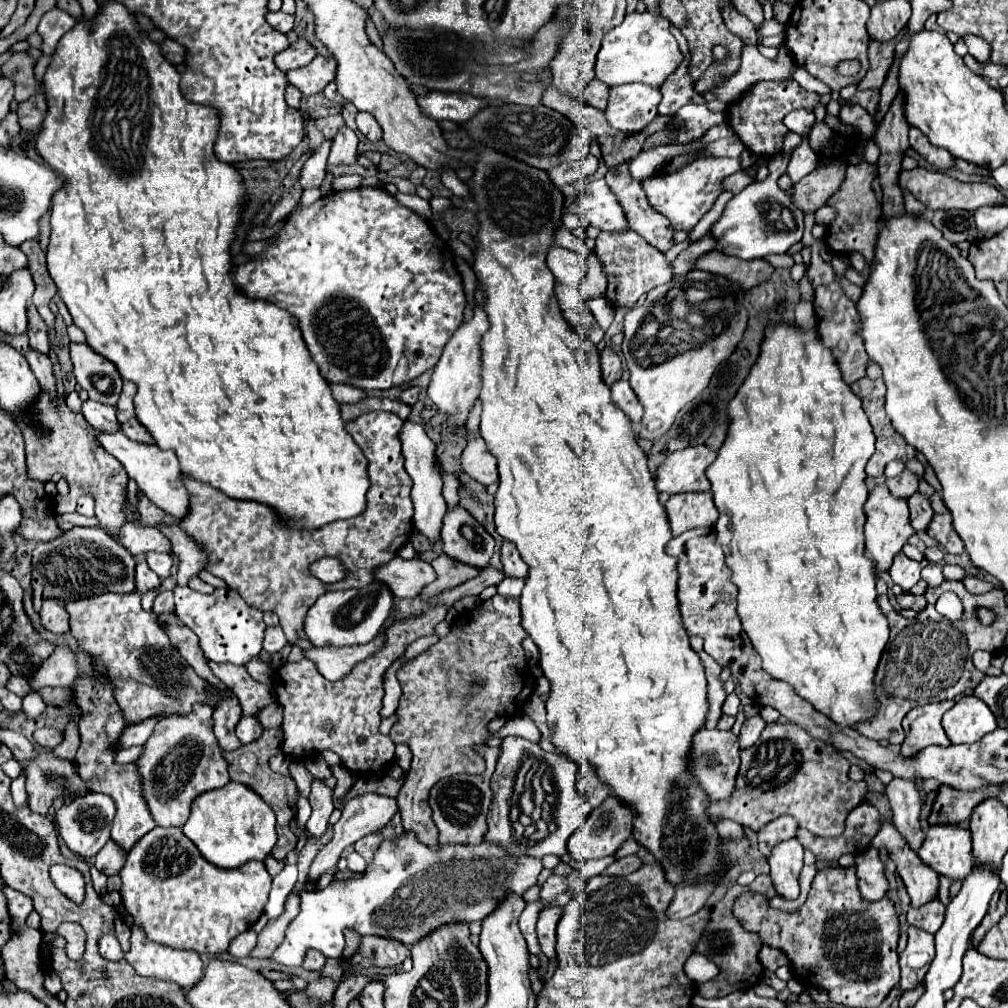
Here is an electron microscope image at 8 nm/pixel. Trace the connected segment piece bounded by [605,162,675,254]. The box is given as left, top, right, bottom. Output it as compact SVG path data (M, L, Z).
M621 162L619 166L609 168L605 180L617 196L629 226L637 234L641 234L651 246L665 254L671 250L671 246L675 246L673 230L669 230L669 222L665 222L665 218L661 218L661 214L657 214L657 210L649 206L643 184L641 180L635 180L631 176L629 164L631 162Z

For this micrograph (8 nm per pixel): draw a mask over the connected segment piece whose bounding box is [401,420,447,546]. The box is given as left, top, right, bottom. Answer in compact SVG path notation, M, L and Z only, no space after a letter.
M409 420L403 422L401 428L401 446L403 446L403 456L405 456L405 470L413 480L413 490L411 490L411 498L415 504L415 516L413 516L413 526L429 538L431 546L435 546L439 542L439 530L441 530L441 518L447 510L447 502L441 496L441 478L439 474L433 470L433 462L435 462L435 444L429 440L427 432L423 430L421 424L413 424Z

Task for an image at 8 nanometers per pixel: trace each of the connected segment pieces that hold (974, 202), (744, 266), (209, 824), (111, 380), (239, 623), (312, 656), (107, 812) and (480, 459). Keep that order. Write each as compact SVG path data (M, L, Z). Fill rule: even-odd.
M915 168L915 170L901 170L899 174L901 188L907 188L917 200L921 200L929 210L977 210L981 206L995 206L1005 204L1005 196L987 182L961 182L957 178L951 178L945 172L933 172L927 168Z
M711 250L695 260L693 270L721 274L721 276L737 282L743 290L749 290L749 288L765 282L771 276L773 266L761 258L741 260L741 258L733 258L729 254L721 254L719 250Z
M229 782L221 790L209 790L209 794L195 798L183 832L199 848L205 860L221 868L237 868L249 860L263 860L277 842L273 810L269 810L249 786L237 782Z
M71 344L73 374L77 384L89 392L89 398L101 404L117 406L123 378L113 362L101 358L89 344Z
M175 586L175 614L199 636L205 656L213 662L229 662L245 666L261 652L263 644L263 612L253 610L231 588L219 588L213 594L201 594L191 588Z
M379 634L369 644L357 644L357 646L347 646L347 648L335 648L335 646L311 648L311 650L305 650L305 656L317 664L319 672L327 680L335 682L335 680L343 678L345 674L349 674L349 670L357 662L369 658L371 654L377 654L377 650L381 650L381 646L385 646L385 642L387 642L385 634Z
M87 794L85 798L79 798L71 804L65 804L63 808L59 808L55 814L55 820L61 828L61 838L71 848L71 852L93 858L105 846L105 842L111 838L113 816L115 816L115 804L111 798L107 798L105 794Z
M479 398L475 401L469 422L465 424L465 432L467 432L467 448L461 454L461 466L463 470L477 482L481 482L483 486L489 486L493 482L499 480L497 476L497 462L495 456L491 456L487 452L487 446L483 442L483 438L479 436L477 428L479 428L479 416L481 416L482 404Z

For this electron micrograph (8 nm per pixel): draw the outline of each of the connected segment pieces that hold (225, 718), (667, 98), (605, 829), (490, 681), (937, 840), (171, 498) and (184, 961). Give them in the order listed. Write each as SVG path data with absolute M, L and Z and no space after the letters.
M205 682L205 692L219 696L219 706L215 708L213 720L215 720L215 736L219 740L221 750L237 750L241 742L235 738L235 726L241 718L241 704L239 698L233 694L233 690L227 686L227 694L223 694L215 684Z
M671 26L671 30L673 30L679 50L683 52L685 58L683 58L681 66L673 74L669 74L669 78L665 78L665 82L659 88L663 94L663 100L659 104L659 114L675 114L685 104L705 104L703 96L693 90L693 80L687 74L687 64L689 64L687 40L683 38L683 34L675 26Z
M609 794L603 800L603 804L589 814L585 824L571 834L571 838L567 842L567 850L573 860L587 862L593 858L605 858L609 854L615 854L617 848L631 836L633 836L633 810L629 810L625 806L625 802L617 802L617 798L613 798L613 794Z
M495 594L493 598L481 602L477 608L461 614L451 624L449 636L441 638L437 644L429 646L421 656L413 662L405 664L397 672L397 680L403 688L399 708L397 708L397 724L391 728L389 736L397 744L405 744L413 752L411 770L407 780L397 796L399 812L405 830L411 830L419 836L419 840L431 848L437 846L437 826L433 824L433 812L429 810L429 790L447 776L467 772L467 774L483 774L485 760L479 752L475 752L477 744L487 744L491 732L487 724L497 716L515 716L523 712L523 706L535 692L535 676L525 660L525 652L521 648L521 640L525 638L525 630L521 628L519 600L505 598Z
M931 826L917 854L927 866L951 880L963 880L973 870L971 834L963 826Z
M121 432L115 434L99 434L99 444L111 454L115 456L123 468L127 470L129 478L133 478L137 482L137 486L145 492L145 496L159 506L161 510L165 510L167 514L175 516L177 520L181 520L187 514L189 508L189 494L183 486L183 482L179 480L179 462L177 462L177 454L173 454L173 450L161 450L157 444L137 444L129 438L125 438Z
M141 926L131 928L131 950L125 954L125 960L137 970L137 974L171 980L171 982L179 984L183 990L189 990L191 986L195 986L203 976L203 962L195 950L173 950L171 946L161 946L161 944L149 942L149 938L145 938L145 930L141 930Z

